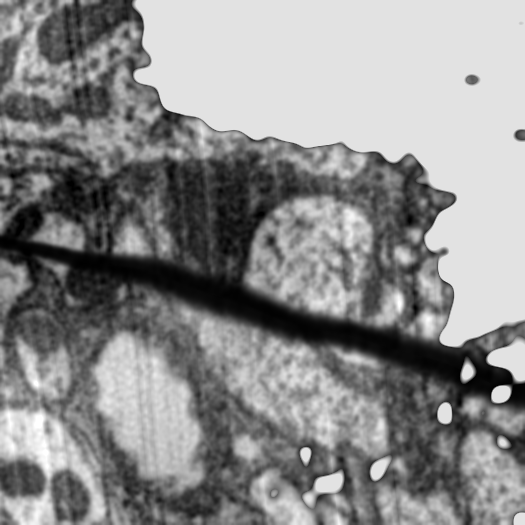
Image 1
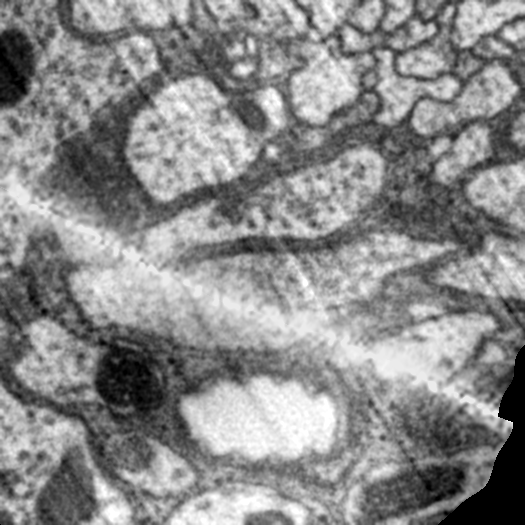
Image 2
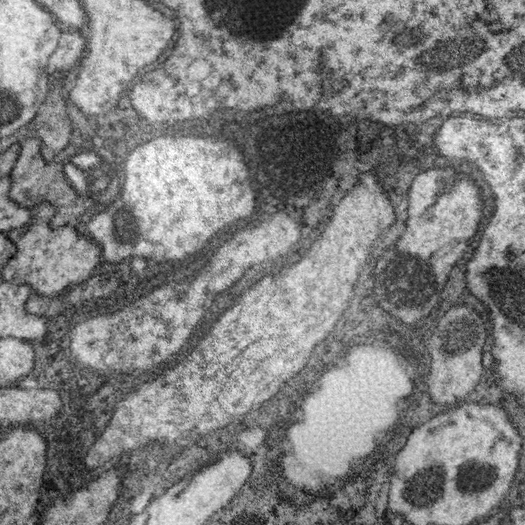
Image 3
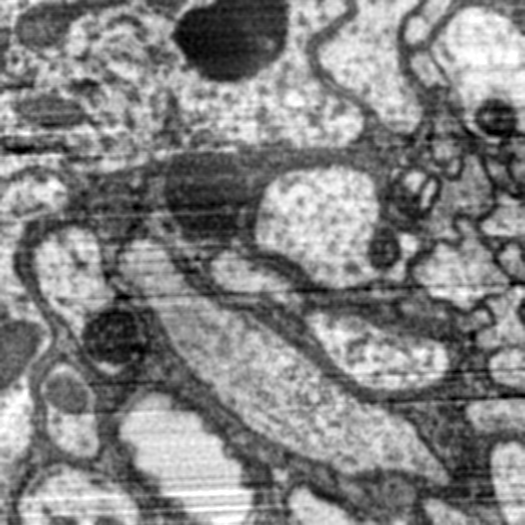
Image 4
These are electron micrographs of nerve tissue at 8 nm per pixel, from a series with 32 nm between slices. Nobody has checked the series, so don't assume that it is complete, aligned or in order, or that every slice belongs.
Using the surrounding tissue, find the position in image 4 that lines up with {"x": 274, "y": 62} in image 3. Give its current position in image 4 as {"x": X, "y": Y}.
{"x": 218, "y": 99}

